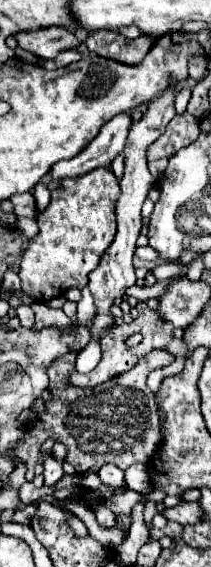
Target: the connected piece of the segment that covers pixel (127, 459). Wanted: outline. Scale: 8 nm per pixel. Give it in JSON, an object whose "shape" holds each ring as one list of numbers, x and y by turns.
{"shape":[[166,349,150,351,130,371,90,389,74,387,68,383,68,375,75,370,76,356,77,353,67,353,62,359,54,361,54,367,50,367,48,389,54,393,54,401,46,403,46,413,26,427,26,435,16,447,16,455,28,467,28,481,32,481,34,467,42,457,40,447,46,439,54,439,56,443,64,443,68,447,66,463,70,463,78,473,88,469,98,471,104,463,114,463,120,469,128,469,138,461,148,463,150,455,154,455,154,451,158,449,158,407,154,401,154,393,146,385,146,377,150,371,170,365,174,361,174,355,170,355]]}

